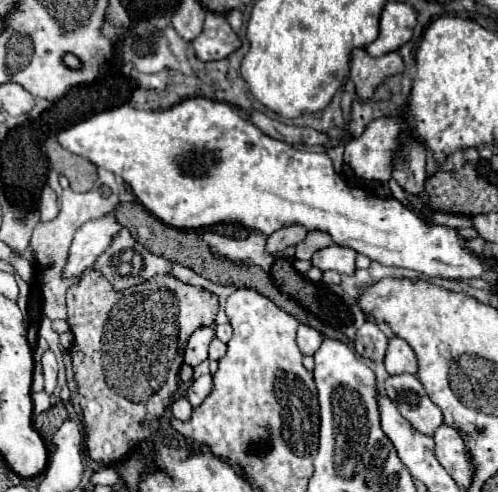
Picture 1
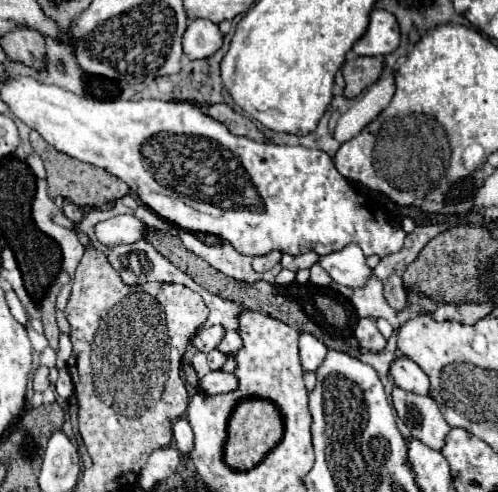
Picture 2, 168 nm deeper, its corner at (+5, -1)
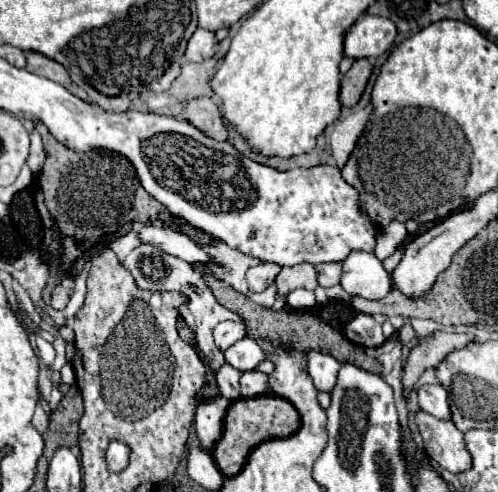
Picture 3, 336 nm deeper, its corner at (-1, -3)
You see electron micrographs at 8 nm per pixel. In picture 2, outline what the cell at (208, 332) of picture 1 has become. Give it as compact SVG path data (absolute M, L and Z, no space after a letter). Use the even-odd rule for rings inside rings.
M211 326L211 328L203 328L201 332L197 332L195 336L195 346L201 352L211 352L213 348L219 346L221 338L225 336L225 328L223 326Z

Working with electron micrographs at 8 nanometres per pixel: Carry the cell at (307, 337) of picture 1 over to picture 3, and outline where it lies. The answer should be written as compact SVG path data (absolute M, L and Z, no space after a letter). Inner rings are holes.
M309 350L307 360L309 360L309 374L313 378L315 388L331 392L331 384L335 384L335 372L339 370L339 362L331 354L319 350Z

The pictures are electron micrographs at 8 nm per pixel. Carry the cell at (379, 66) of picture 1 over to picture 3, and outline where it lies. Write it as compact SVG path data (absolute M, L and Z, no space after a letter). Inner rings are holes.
M365 58L355 60L351 70L341 78L341 102L343 106L355 106L373 74L373 64Z

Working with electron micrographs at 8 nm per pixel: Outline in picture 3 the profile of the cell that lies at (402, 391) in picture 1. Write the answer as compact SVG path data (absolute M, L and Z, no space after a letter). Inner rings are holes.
M423 410L415 412L415 424L425 442L425 452L449 472L463 472L471 464L463 434L451 420L439 420Z

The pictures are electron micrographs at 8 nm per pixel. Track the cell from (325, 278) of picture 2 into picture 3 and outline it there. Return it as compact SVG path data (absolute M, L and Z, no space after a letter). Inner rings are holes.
M315 264L317 270L317 282L319 286L335 286L341 280L341 264Z

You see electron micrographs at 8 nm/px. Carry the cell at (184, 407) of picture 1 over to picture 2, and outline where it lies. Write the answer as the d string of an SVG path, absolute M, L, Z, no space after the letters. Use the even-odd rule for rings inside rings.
M179 418L173 422L173 438L175 438L177 450L181 452L181 456L189 458L193 450L193 430L185 418Z

